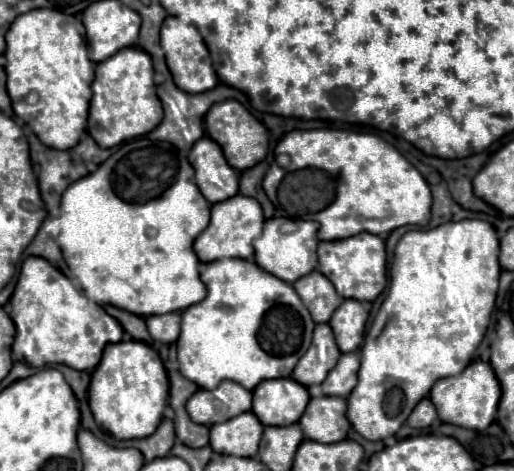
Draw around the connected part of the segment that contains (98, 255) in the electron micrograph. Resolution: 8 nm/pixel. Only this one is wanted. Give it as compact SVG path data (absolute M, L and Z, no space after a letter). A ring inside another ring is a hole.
M148 139L146 149L140 149L138 143L122 145L94 173L78 179L64 191L60 209L64 225L58 235L58 245L74 275L74 279L68 279L102 309L112 305L140 317L150 317L186 309L206 297L206 285L198 273L200 261L192 243L210 223L210 203L194 183L192 165L172 145L148 143Z

